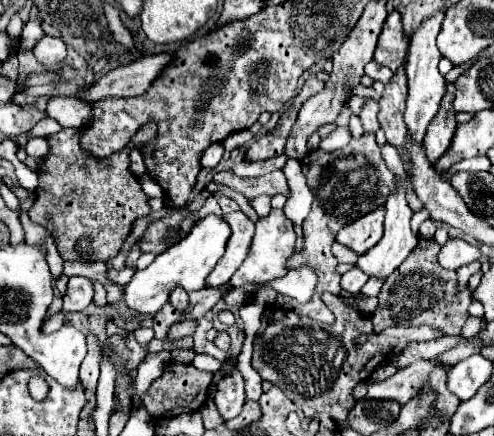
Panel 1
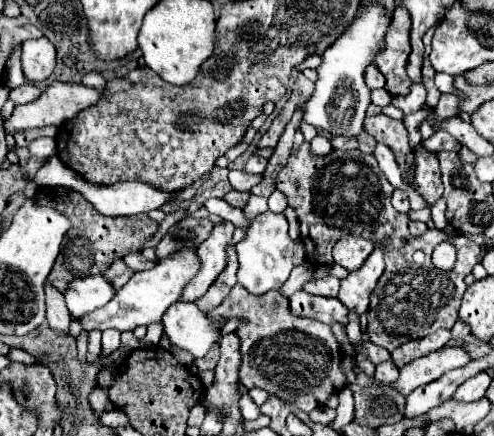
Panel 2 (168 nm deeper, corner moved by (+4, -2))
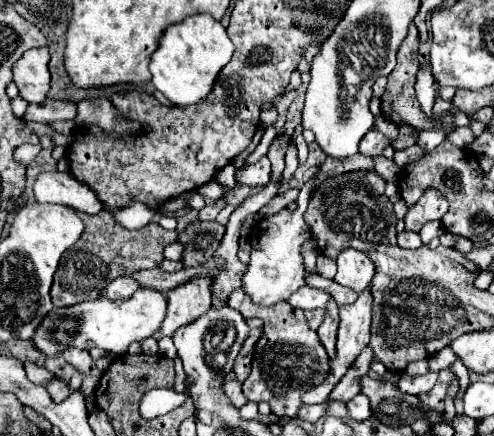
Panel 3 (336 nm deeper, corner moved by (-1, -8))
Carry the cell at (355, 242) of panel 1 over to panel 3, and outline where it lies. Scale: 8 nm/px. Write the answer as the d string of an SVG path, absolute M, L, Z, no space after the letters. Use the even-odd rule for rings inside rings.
M344 250L340 252L340 256L336 258L338 264L338 272L334 276L334 282L352 288L354 292L362 292L372 276L374 276L374 268L372 268L372 260L368 260L368 256L364 256L362 252L356 250Z

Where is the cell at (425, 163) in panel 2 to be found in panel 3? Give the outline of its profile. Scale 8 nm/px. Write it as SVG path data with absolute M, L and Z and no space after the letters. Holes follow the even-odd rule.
M428 190L428 194L424 194L418 204L414 204L408 214L404 216L404 224L406 224L406 230L412 230L412 232L420 232L420 228L426 224L426 222L432 222L432 220L440 220L448 210L448 202L444 200L444 196L440 196L440 192L436 190Z

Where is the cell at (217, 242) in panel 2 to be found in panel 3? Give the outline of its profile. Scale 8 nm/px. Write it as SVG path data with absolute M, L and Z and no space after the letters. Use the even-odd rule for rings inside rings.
M204 278L182 284L182 288L170 290L166 294L166 300L168 300L166 318L164 318L160 330L152 336L156 340L164 338L164 336L172 336L178 328L194 322L200 314L204 314L212 306L210 284Z

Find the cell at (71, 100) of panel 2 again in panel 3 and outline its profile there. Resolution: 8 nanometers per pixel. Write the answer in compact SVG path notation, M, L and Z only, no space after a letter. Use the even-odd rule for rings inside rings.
M46 98L42 104L28 104L24 118L28 122L54 122L54 120L74 120L76 104L50 100Z

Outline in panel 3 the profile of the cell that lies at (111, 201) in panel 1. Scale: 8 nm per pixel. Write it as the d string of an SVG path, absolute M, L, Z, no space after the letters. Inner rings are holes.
M100 210L94 216L78 212L84 222L84 234L80 244L74 244L66 256L62 256L54 284L50 288L54 306L72 306L78 302L94 300L100 296L100 290L118 276L132 276L144 268L156 268L164 260L164 248L178 240L178 232L168 232L158 224L148 224L140 230L128 230L120 226L110 210Z

